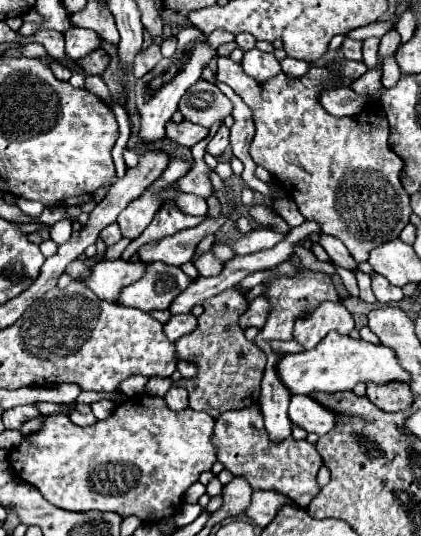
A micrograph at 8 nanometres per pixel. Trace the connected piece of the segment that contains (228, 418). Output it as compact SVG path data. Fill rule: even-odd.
M254 403L246 409L226 411L216 419L214 427L214 443L218 447L218 461L224 463L228 471L236 477L246 477L252 491L276 491L290 497L298 507L308 507L308 503L318 495L316 473L322 467L322 457L316 447L306 439L296 441L294 437L286 437L286 441L270 441L260 405Z

